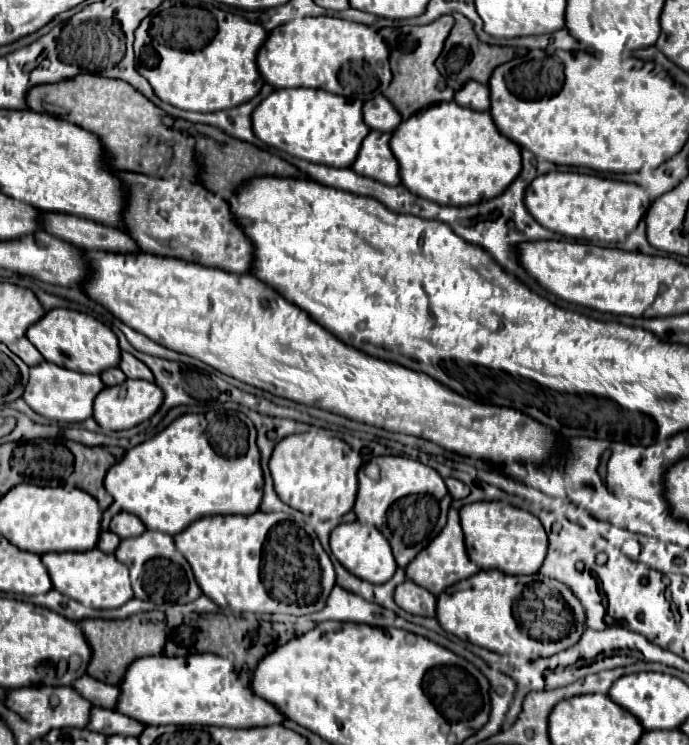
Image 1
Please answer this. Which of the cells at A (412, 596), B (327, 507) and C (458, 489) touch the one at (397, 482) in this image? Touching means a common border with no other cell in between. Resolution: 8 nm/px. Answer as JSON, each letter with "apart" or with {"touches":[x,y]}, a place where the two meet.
{"A":"apart","B":{"touches":[357,488]},"C":{"touches":[446,486]}}

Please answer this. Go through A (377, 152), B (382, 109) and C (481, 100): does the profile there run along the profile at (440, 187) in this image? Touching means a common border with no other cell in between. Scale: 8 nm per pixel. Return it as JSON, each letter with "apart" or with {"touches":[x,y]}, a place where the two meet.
{"A":{"touches":[395,158]},"B":{"touches":[397,126]},"C":{"touches":[469,107]}}

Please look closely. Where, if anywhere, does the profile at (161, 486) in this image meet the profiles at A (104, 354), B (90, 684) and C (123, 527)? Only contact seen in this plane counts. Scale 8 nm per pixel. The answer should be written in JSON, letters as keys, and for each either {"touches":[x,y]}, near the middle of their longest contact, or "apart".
{"A":"apart","B":"apart","C":{"touches":[136,516]}}

